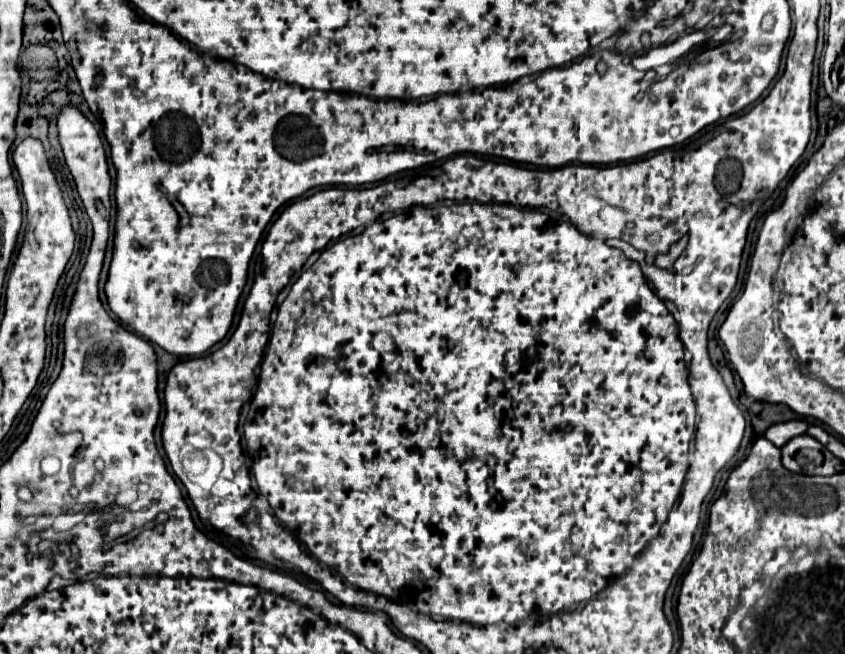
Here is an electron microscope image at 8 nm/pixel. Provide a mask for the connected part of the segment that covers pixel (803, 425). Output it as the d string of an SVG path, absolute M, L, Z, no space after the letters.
M789 420L789 422L773 424L771 428L767 428L767 432L763 436L769 442L773 442L777 448L781 448L791 438L795 438L799 434L805 434L805 430L807 430L807 422L803 422L803 420Z

